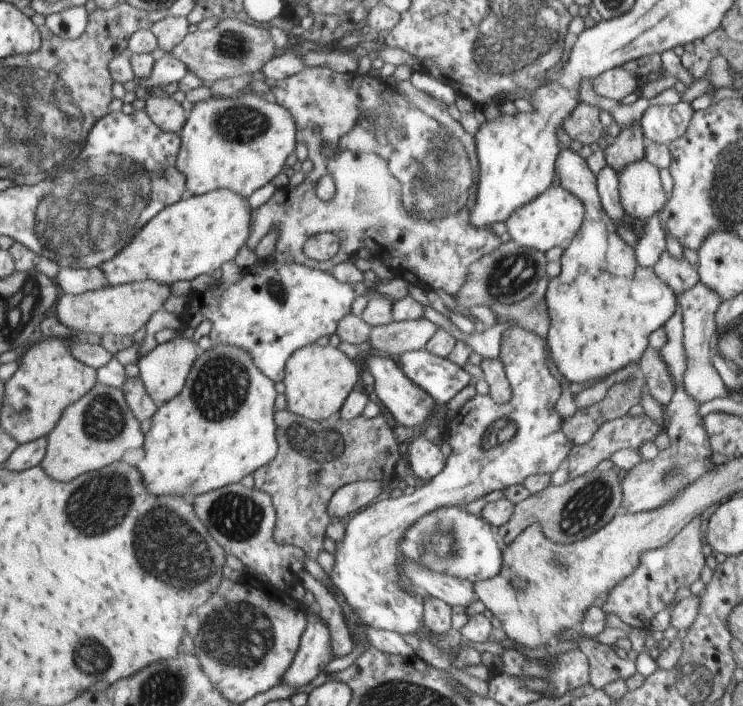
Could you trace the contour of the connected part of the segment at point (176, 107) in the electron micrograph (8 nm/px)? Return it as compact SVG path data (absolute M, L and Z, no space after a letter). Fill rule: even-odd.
M149 94L146 110L163 129L170 132L183 132L188 122L186 110L176 98L168 98Z

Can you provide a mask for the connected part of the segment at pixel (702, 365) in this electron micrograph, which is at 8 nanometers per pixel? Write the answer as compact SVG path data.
M700 281L696 286L679 295L678 302L683 312L683 347L687 356L687 367L683 376L685 391L701 403L710 402L714 398L726 397L727 386L716 370L710 354L712 341L719 330L715 314L723 300L713 288Z

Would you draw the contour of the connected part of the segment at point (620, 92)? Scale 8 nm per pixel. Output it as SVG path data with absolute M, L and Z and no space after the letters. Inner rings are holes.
M616 67L591 80L592 88L604 98L621 101L624 96L632 94L638 86L633 73L624 67Z

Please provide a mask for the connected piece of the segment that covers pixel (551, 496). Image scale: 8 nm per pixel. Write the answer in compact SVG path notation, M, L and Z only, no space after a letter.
M616 469L605 471L591 470L562 485L549 485L544 490L531 494L526 500L515 505L511 519L499 527L499 534L506 544L512 543L525 528L540 523L550 540L560 544L570 544L585 539L600 530L616 516L622 504L622 486Z

